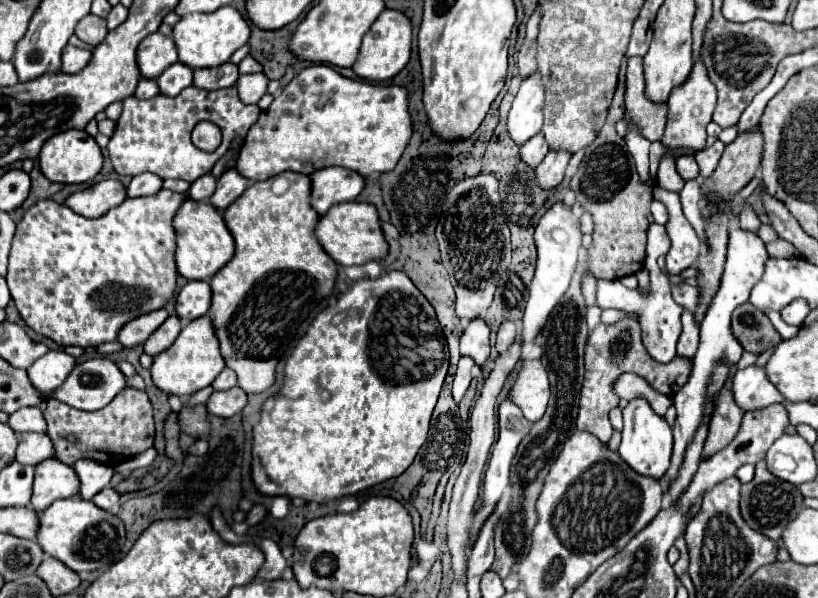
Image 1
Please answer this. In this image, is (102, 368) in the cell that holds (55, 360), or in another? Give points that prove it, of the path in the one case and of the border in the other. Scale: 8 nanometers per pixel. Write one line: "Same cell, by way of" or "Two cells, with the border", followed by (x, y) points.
Two cells, with the border (50, 399), (53, 392), (56, 392), (57, 388), (60, 388), (63, 382), (67, 380), (76, 365)

